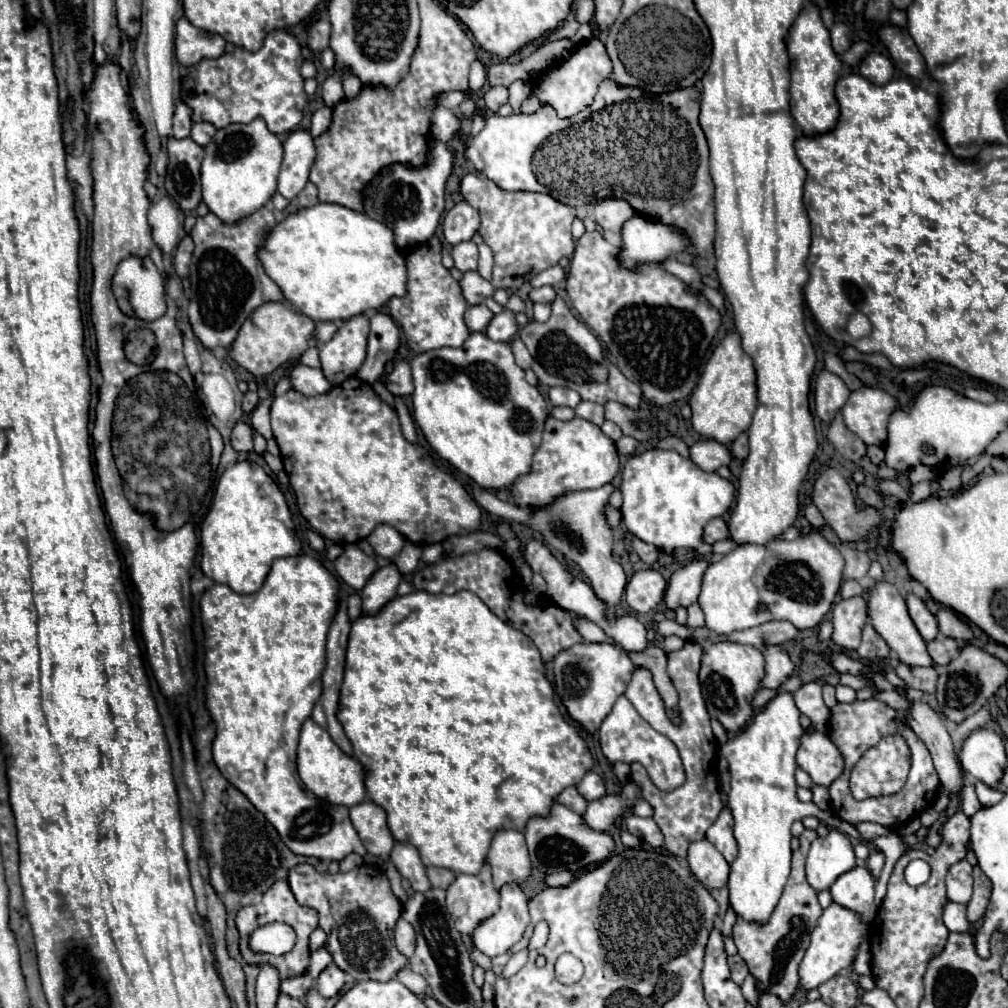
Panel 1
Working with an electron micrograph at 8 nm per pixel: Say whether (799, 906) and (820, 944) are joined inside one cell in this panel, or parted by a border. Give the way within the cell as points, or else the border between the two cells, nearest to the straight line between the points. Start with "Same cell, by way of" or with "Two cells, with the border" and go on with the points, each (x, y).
Two cells, with the border (797, 991), (799, 965), (802, 963), (802, 958), (811, 940), (811, 933), (814, 931), (823, 909)

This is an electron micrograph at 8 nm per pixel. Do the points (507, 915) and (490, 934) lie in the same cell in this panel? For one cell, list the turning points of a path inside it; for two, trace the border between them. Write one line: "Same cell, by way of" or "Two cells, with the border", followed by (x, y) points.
Same cell, by way of (500, 928)

